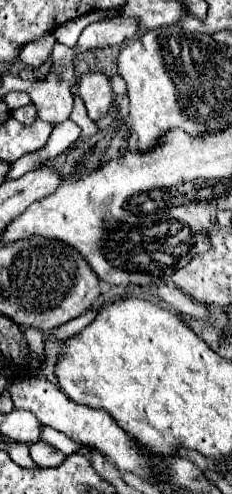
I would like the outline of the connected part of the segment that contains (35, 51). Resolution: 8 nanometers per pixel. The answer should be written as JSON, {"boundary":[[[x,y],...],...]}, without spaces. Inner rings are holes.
{"boundary":[[[46,35],[46,39],[36,39],[34,43],[28,43],[28,45],[20,51],[20,61],[22,61],[24,65],[28,65],[28,67],[34,67],[34,69],[42,67],[42,65],[48,61],[54,43],[56,43],[54,35]]]}

